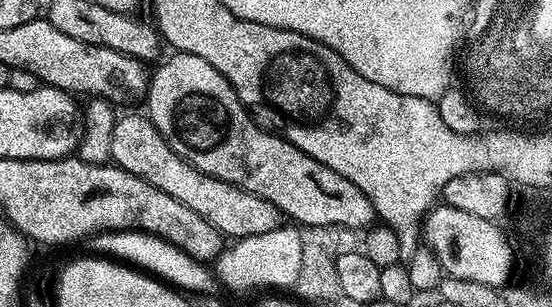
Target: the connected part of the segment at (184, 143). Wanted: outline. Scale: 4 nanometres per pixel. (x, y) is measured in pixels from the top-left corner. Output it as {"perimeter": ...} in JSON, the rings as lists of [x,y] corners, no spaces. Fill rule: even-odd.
{"perimeter":[[[177,51],[169,54],[169,59],[157,71],[151,72],[146,96],[146,114],[162,133],[162,137],[186,162],[194,164],[199,171],[210,177],[218,177],[237,187],[245,187],[250,193],[270,201],[280,211],[281,216],[288,215],[297,224],[310,226],[340,226],[351,229],[364,229],[373,222],[374,212],[370,201],[358,189],[350,185],[346,177],[338,177],[334,169],[326,169],[314,157],[302,153],[283,135],[265,129],[253,116],[248,114],[247,107],[236,96],[235,89],[202,57]]]}

